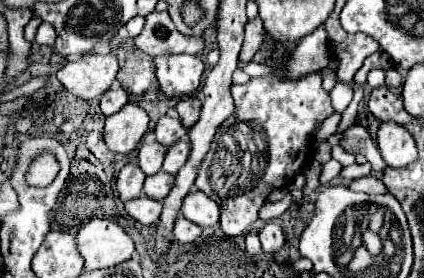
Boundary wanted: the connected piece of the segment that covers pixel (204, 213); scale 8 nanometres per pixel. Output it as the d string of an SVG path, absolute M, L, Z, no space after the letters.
M191 192L185 196L181 212L187 220L199 224L201 228L215 226L219 222L219 206L209 196L201 192Z

